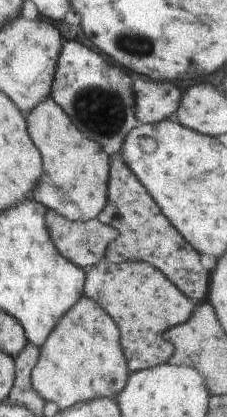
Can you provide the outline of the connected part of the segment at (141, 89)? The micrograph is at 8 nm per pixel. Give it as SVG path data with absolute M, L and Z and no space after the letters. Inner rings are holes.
M134 76L134 114L141 124L158 124L174 116L180 106L182 92L174 83L158 82Z

